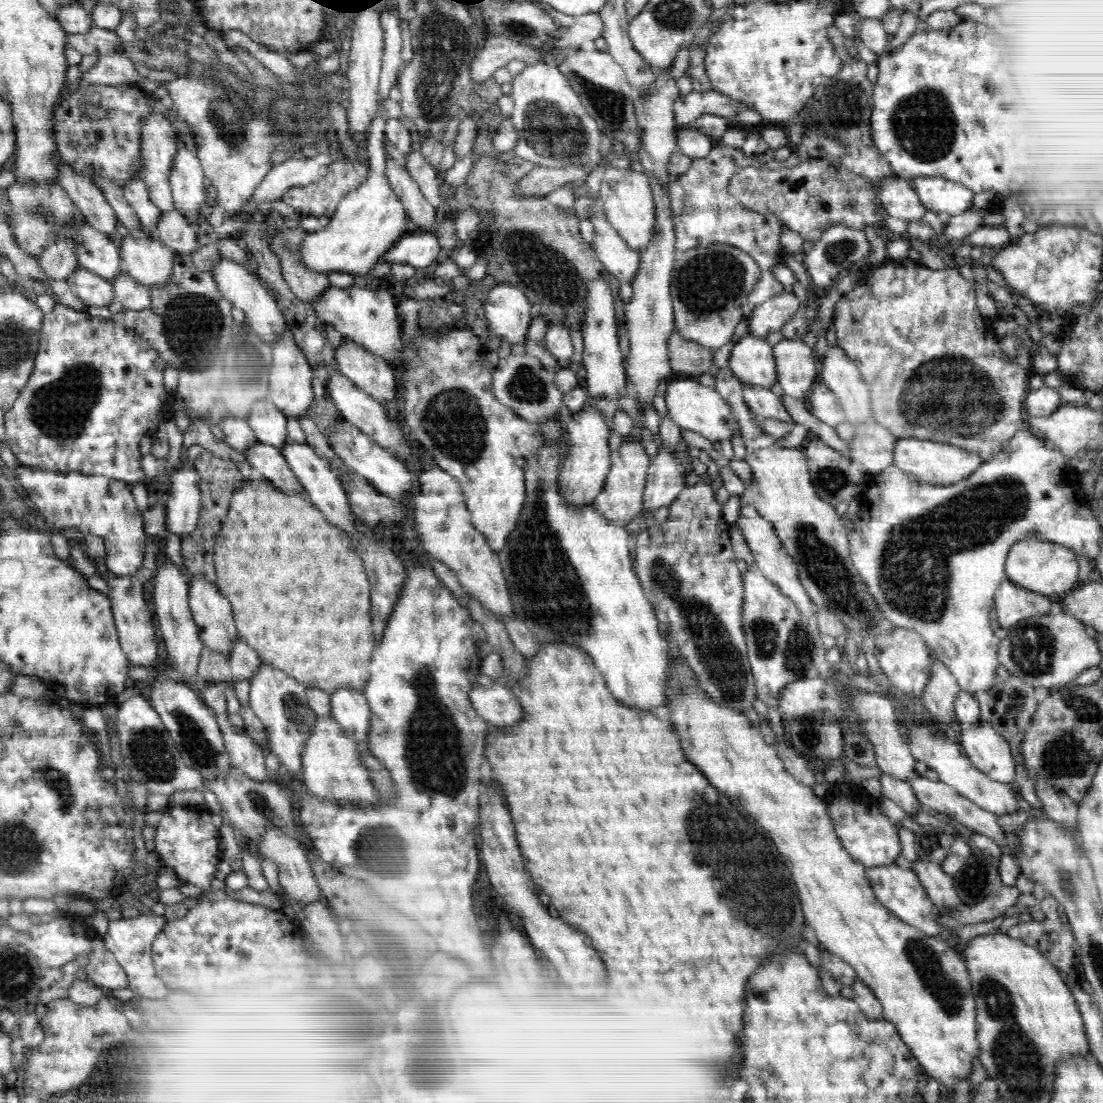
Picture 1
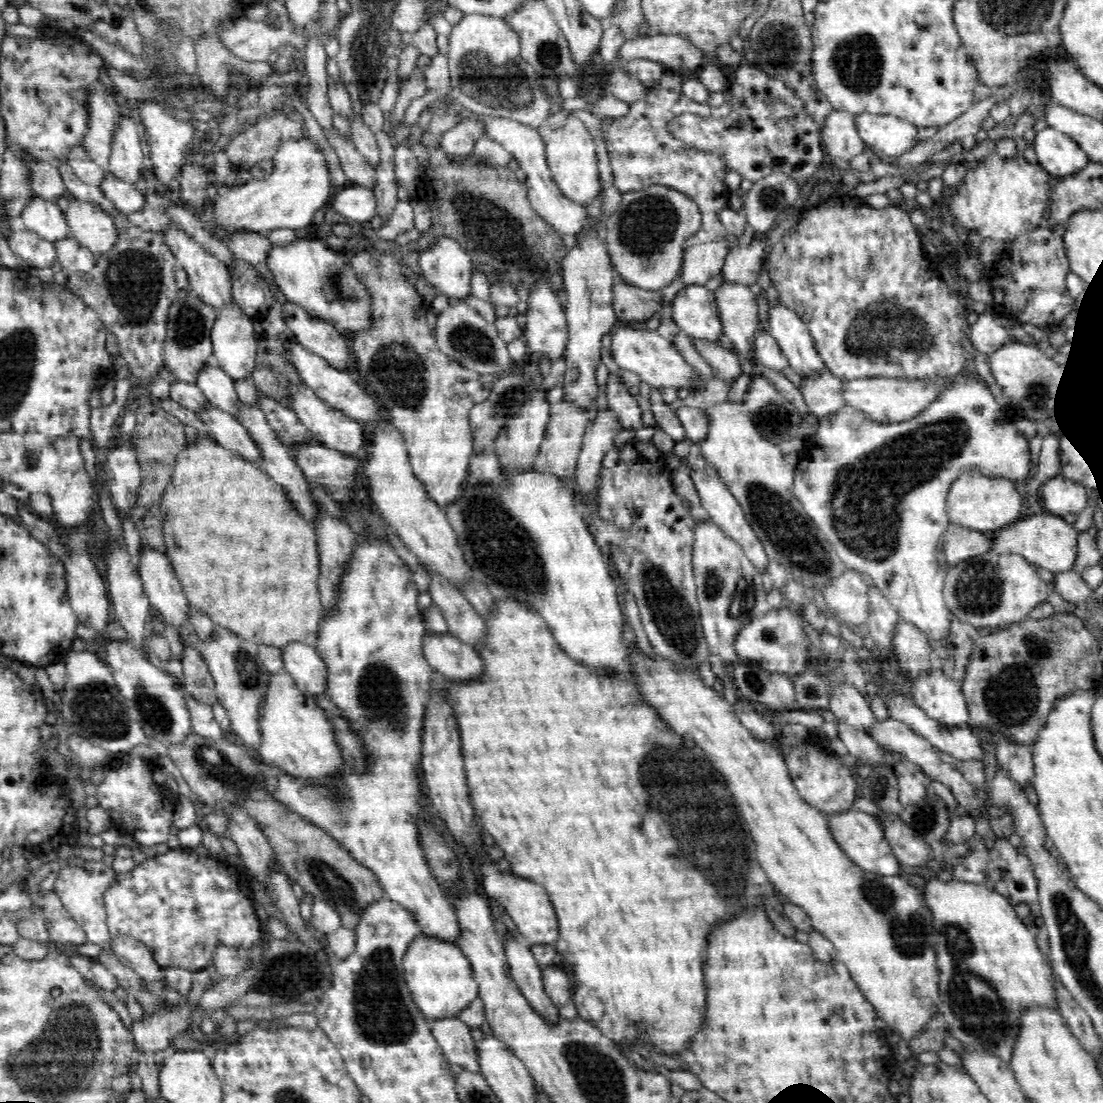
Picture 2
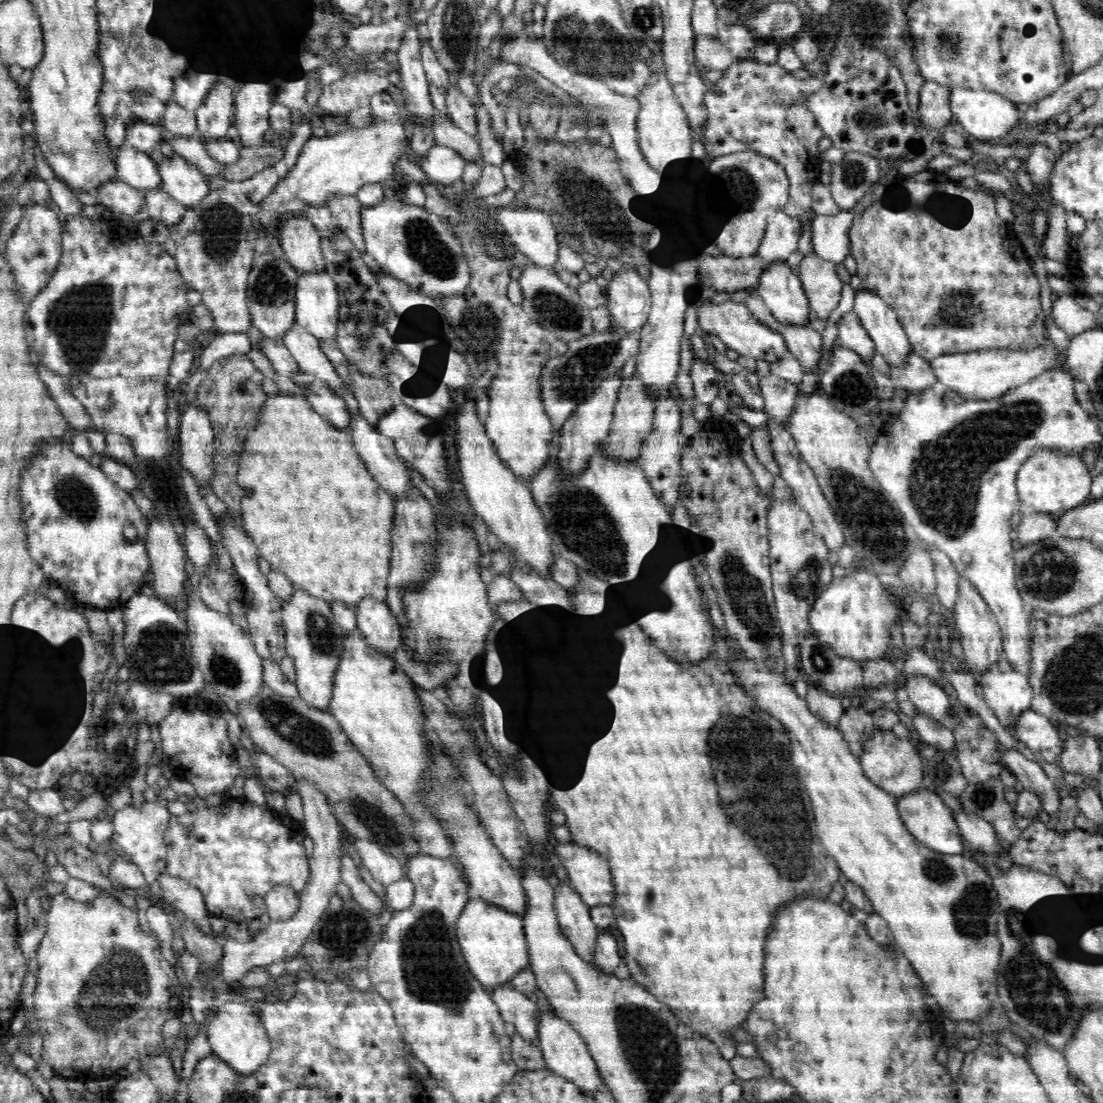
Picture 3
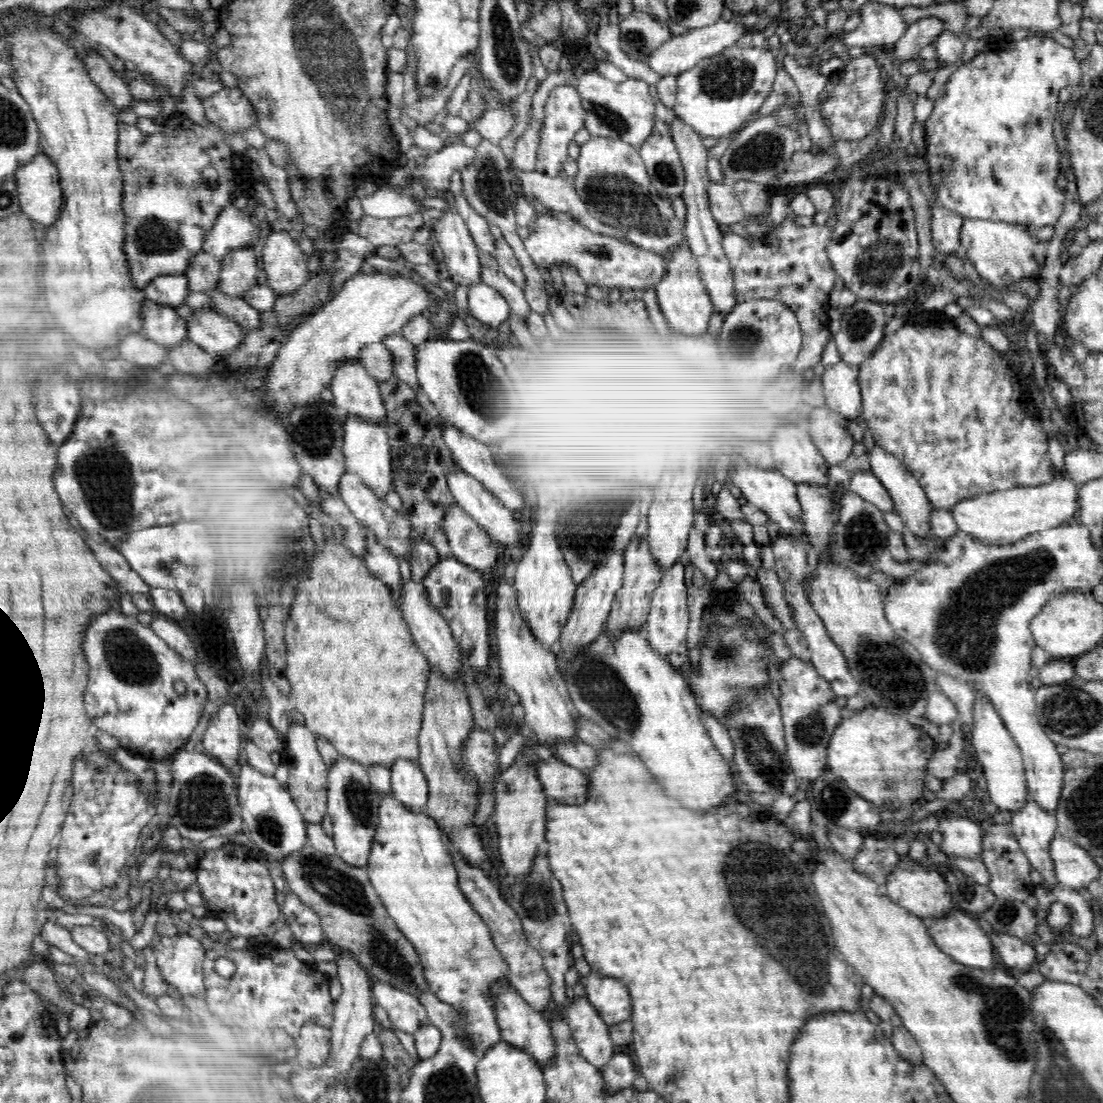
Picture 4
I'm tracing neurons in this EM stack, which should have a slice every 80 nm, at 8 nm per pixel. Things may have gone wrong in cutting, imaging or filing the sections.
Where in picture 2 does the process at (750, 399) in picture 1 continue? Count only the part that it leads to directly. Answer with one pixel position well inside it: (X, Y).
(728, 366)

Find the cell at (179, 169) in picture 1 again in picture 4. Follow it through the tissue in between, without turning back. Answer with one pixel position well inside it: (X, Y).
(238, 276)

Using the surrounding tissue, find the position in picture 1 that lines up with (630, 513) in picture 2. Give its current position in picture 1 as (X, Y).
(686, 567)

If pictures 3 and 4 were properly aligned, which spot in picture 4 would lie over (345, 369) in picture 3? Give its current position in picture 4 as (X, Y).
(392, 511)

